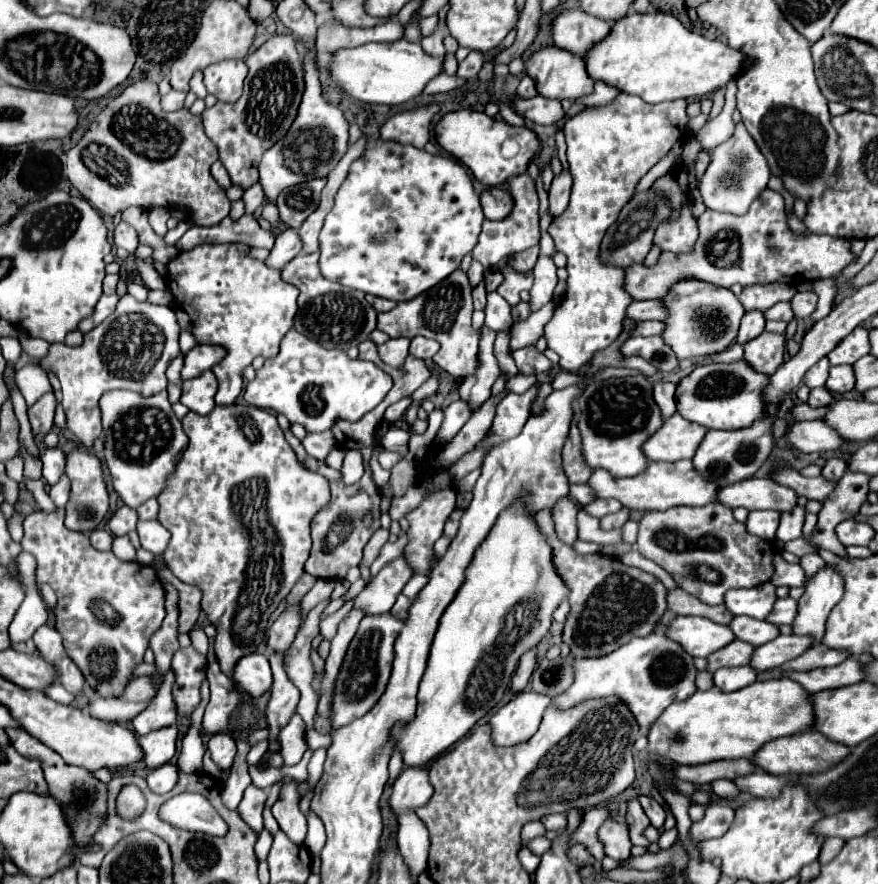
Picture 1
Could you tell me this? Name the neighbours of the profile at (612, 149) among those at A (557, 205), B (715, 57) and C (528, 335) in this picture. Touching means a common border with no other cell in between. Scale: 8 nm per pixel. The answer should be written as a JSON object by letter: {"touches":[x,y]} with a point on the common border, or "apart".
{"A":{"touches":[569,197]},"B":{"touches":[650,102]},"C":{"touches":[548,320]}}

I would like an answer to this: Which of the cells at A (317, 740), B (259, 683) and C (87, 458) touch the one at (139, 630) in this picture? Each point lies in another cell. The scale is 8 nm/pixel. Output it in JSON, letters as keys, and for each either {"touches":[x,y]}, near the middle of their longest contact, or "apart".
{"A":"apart","B":"apart","C":{"touches":[69,528]}}

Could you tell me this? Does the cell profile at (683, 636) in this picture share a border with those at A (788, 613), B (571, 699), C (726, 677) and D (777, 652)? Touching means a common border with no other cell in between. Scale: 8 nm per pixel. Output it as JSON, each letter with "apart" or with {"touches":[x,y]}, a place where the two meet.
{"A":"apart","B":{"touches":[675,641]},"C":"apart","D":"apart"}

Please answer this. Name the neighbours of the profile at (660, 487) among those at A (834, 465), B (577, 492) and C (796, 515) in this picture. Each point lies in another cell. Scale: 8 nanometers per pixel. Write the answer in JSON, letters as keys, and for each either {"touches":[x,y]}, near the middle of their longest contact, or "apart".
{"A":"apart","B":{"touches":[591,490]},"C":"apart"}

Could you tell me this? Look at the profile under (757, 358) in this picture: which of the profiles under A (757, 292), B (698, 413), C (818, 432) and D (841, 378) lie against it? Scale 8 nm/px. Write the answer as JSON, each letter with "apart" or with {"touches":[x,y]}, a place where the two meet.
{"A":"apart","B":{"touches":[754,368]},"C":"apart","D":"apart"}

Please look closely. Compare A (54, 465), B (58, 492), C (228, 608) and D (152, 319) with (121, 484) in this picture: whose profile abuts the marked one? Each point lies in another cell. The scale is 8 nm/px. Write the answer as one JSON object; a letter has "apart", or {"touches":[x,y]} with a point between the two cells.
{"A":"apart","B":"apart","C":{"touches":[178,460]},"D":{"touches":[122,389]}}

